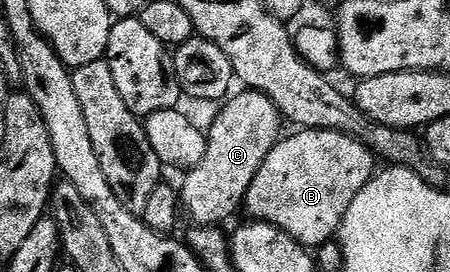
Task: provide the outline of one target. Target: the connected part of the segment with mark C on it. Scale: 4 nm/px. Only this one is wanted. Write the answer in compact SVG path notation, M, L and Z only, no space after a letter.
M249 88L241 92L243 94L235 93L225 99L223 110L208 127L203 160L188 170L187 178L180 185L181 209L194 226L221 227L221 222L243 209L246 193L252 180L256 180L256 172L260 172L260 164L264 164L268 152L272 152L283 133L284 119L268 96Z

